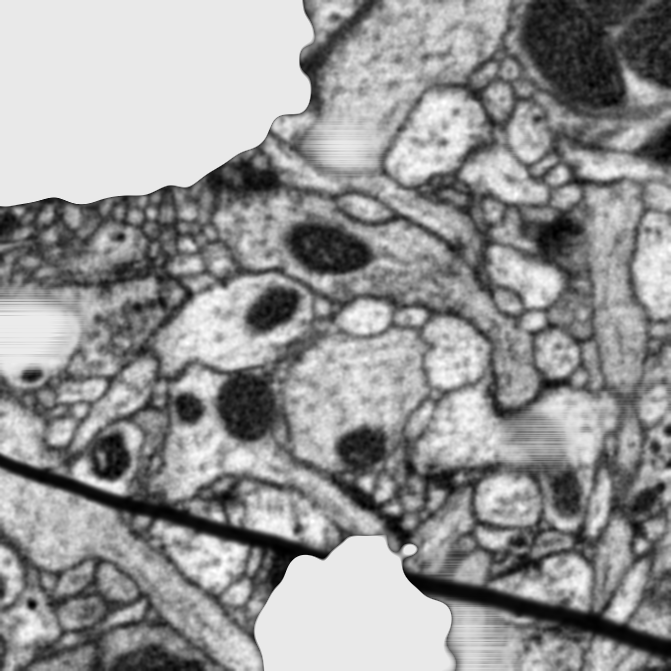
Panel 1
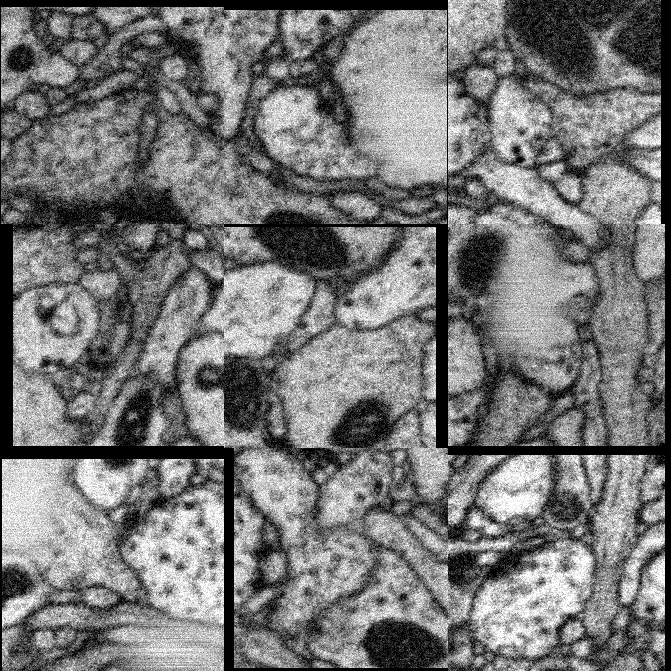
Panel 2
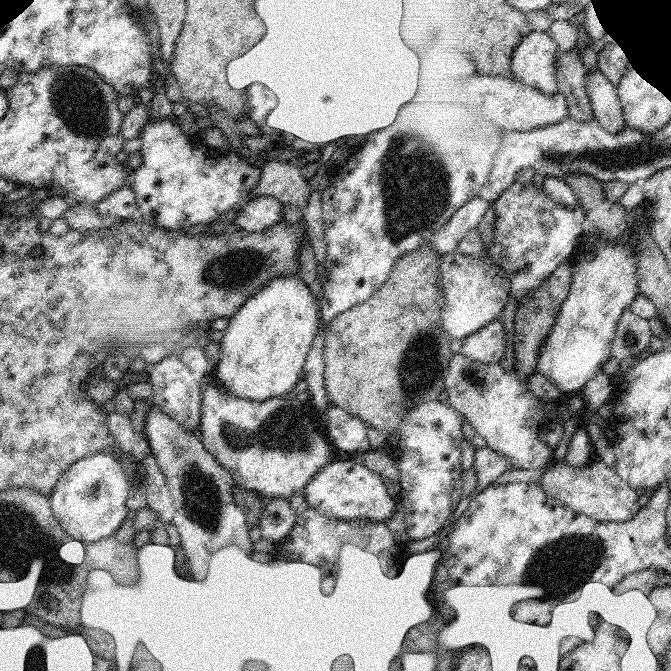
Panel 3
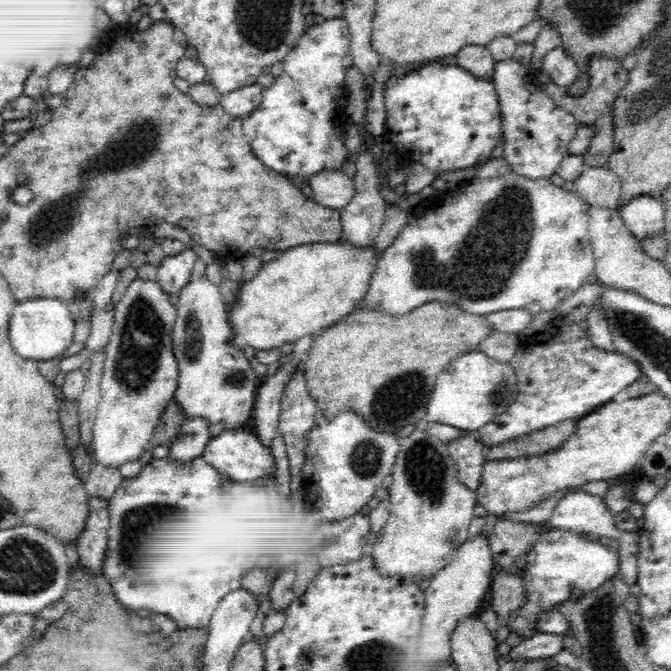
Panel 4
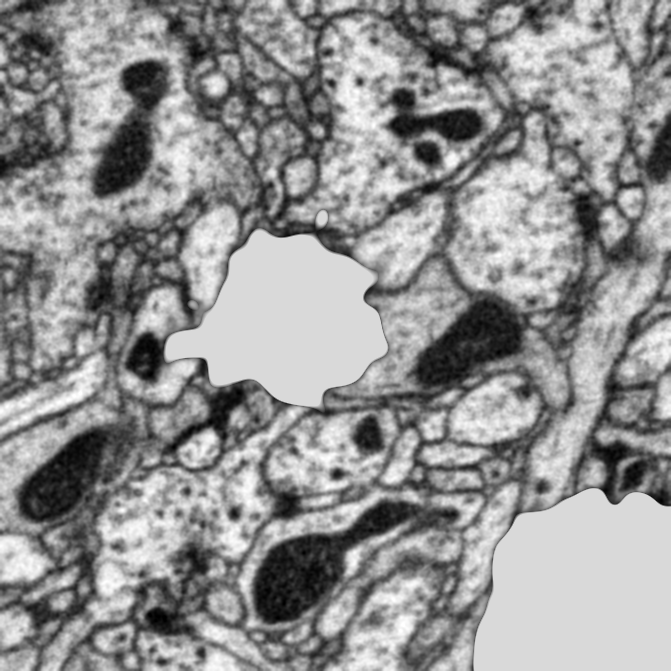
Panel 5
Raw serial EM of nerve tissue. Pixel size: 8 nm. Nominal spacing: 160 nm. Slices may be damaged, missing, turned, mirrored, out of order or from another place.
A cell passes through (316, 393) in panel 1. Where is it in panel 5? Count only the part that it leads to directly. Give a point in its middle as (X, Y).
(433, 335)

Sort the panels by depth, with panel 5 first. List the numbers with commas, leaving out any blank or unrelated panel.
5, 4, 3, 2, 1

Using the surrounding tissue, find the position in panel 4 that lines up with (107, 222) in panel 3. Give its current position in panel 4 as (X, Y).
(215, 111)

